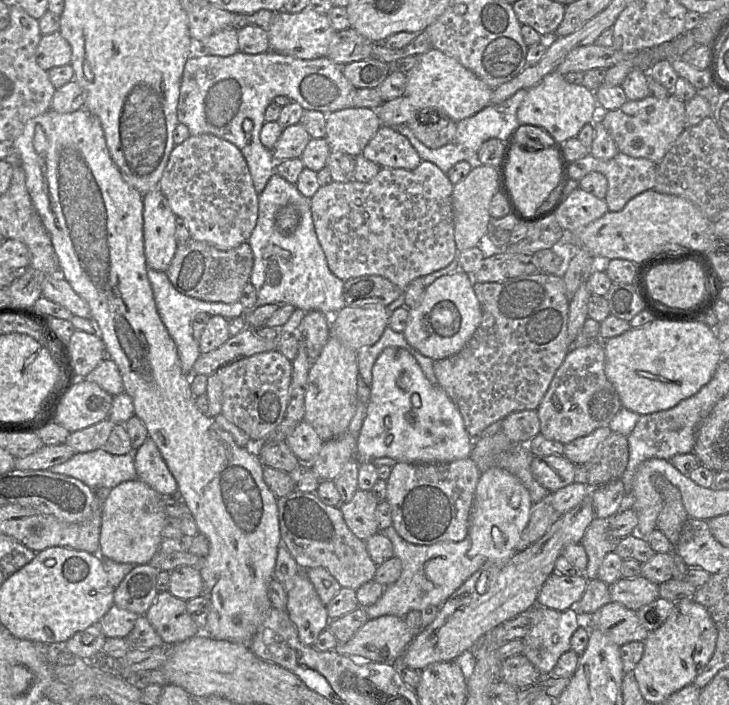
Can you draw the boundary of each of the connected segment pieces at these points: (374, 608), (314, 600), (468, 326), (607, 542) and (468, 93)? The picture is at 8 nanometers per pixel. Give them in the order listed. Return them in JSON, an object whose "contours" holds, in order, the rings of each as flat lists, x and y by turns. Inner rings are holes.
{"contours":[[[392,525,381,532,391,541,394,556,401,561,402,572,396,582,385,586,383,594,374,604,363,607,369,619,384,615,404,618,412,610,421,611,429,605,441,607,487,560,482,555,468,556,472,544,469,537,459,542,417,545,403,539]],[[301,570,287,592,286,611,297,628,300,641,313,646,330,622,327,607,321,602,312,582]],[[458,271,444,275,427,286,420,304,409,309,403,335,422,355,433,361,445,359,460,352,478,328,482,311,473,289,471,275]],[[595,516,580,541,588,557,587,567,584,571,588,580,598,577,598,570,604,557,609,552,613,552,620,541,610,537,611,521,612,518]],[[435,48,418,55,415,66,406,73,406,77,404,96,416,110,439,108,455,122,471,117,487,107,494,90,456,59]]]}

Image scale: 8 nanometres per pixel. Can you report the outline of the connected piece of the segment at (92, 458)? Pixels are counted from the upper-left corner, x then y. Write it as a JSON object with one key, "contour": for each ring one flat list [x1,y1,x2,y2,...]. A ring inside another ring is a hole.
{"contour":[[102,448,76,453,49,471,76,478,94,491,109,491,123,482,138,479,133,453,113,455]]}

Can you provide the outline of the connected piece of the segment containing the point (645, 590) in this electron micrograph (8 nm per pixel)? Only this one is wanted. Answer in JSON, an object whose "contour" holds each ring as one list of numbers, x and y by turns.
{"contour":[[642,576,621,577,609,585,609,592,611,602,618,602,626,608,636,611,659,598,659,584]]}

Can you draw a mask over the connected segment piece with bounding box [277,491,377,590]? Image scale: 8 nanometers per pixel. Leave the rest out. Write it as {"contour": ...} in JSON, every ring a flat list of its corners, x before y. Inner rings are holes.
{"contour":[[293,491,286,496,277,498,277,506,282,543,301,569,326,568,341,587,354,590,374,579,377,565,369,556,365,541,356,537,346,525,339,506,332,507,324,504,315,492,301,491]]}

